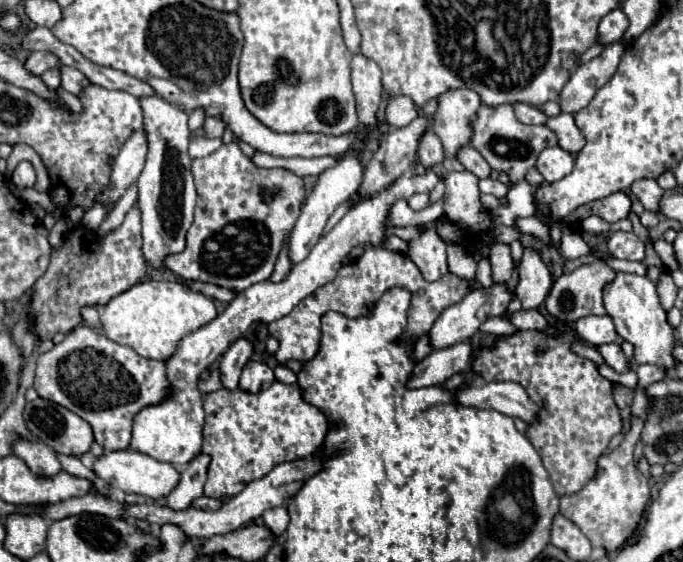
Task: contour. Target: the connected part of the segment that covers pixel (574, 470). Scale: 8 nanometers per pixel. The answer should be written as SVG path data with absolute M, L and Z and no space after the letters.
M525 330L517 332L515 336L509 338L499 338L493 348L485 348L477 352L477 358L473 362L473 368L483 374L485 380L513 380L519 382L529 396L541 406L539 412L539 422L531 424L527 428L527 438L535 446L537 454L543 460L543 466L547 468L557 496L573 494L581 490L597 470L597 458L605 452L609 440L621 432L621 416L619 408L613 400L613 384L605 380L599 372L597 366L591 360L583 360L577 354L571 352L569 344L575 342L577 336L575 332L563 332L559 338L549 338L541 332L535 330Z

